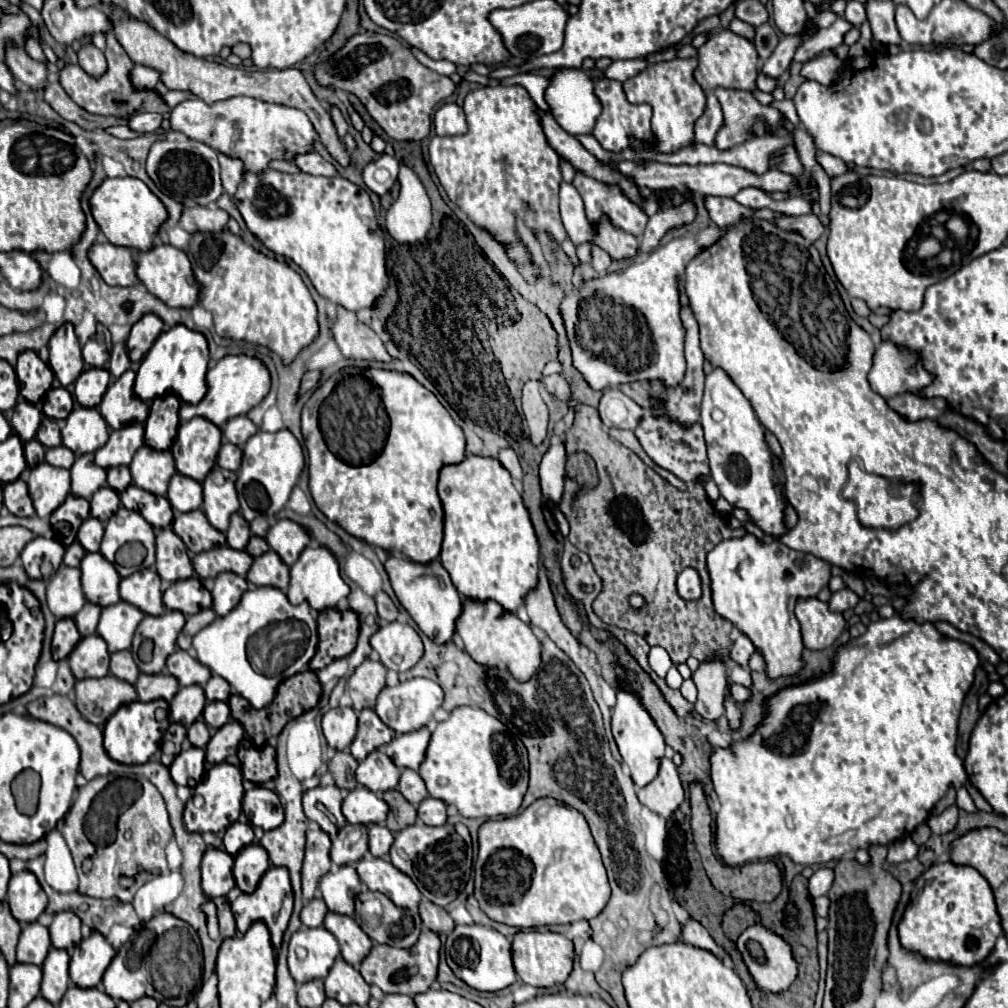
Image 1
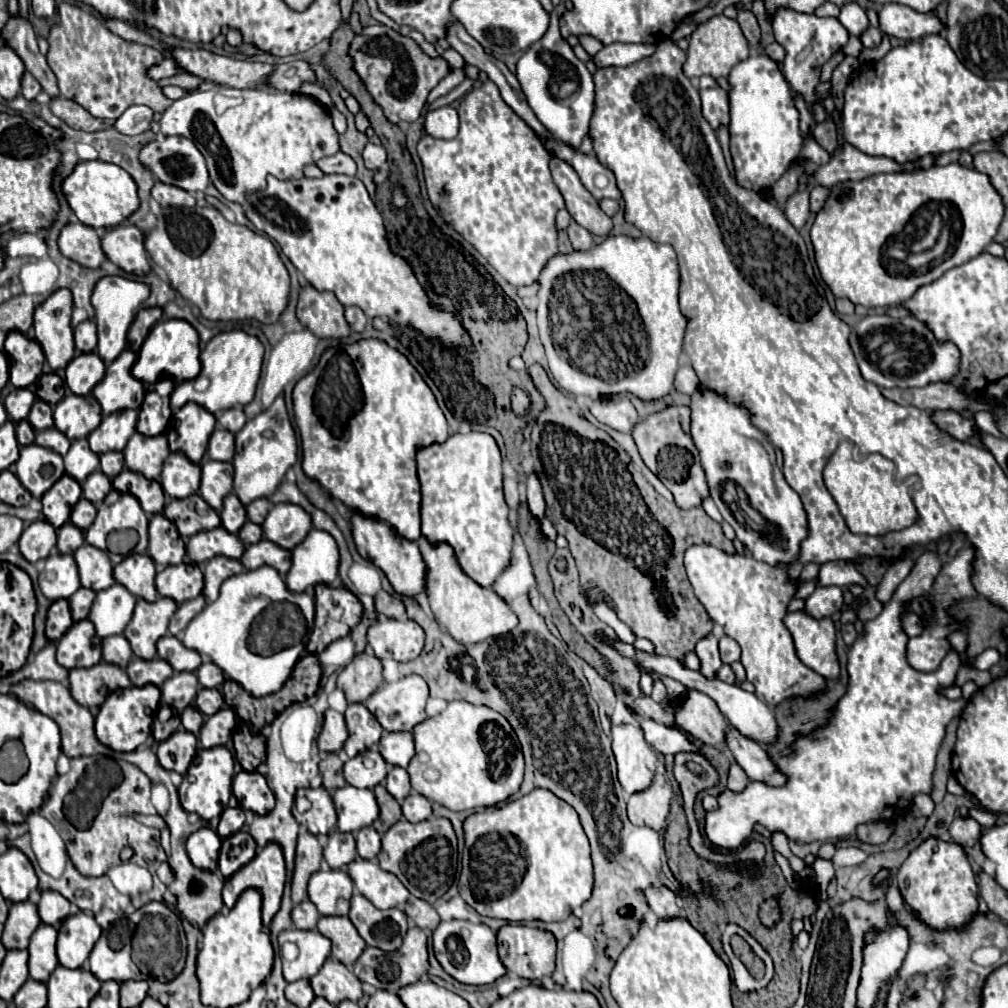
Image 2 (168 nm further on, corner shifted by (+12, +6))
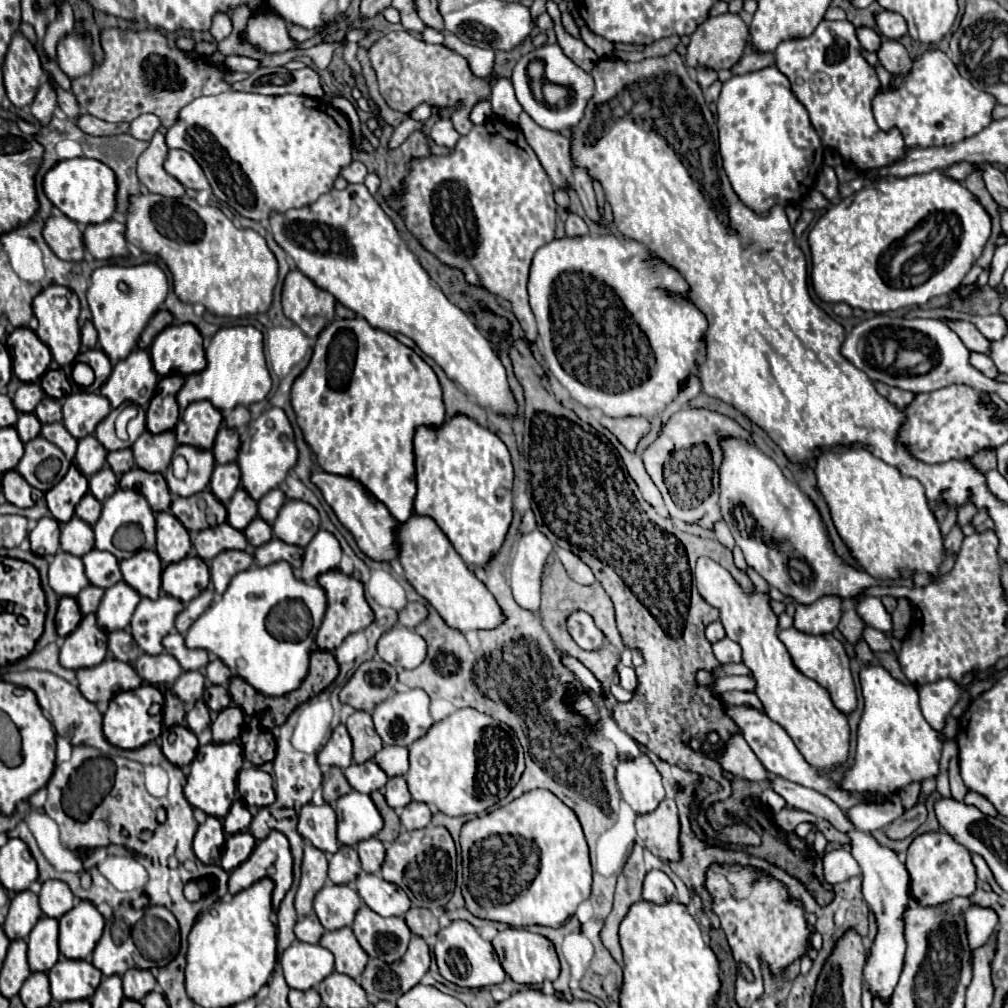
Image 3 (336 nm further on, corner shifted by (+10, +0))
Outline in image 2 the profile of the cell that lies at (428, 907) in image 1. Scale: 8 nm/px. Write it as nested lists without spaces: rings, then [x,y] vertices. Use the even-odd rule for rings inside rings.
[[[411,896],[411,898],[407,900],[405,914],[407,914],[419,928],[423,928],[423,930],[435,930],[437,924],[441,922],[437,910],[435,910],[429,902],[419,900],[419,898],[415,898],[415,896]]]

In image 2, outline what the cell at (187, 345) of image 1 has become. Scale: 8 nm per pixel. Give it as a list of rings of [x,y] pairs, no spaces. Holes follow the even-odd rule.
[[[161,320],[151,328],[149,336],[145,338],[131,372],[137,380],[145,384],[153,384],[165,378],[171,378],[175,382],[187,382],[197,378],[199,370],[201,370],[199,336],[195,328],[185,320]]]

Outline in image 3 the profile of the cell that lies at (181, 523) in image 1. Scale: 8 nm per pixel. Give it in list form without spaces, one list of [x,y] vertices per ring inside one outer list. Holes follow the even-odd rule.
[[[207,488],[189,498],[177,496],[171,504],[171,512],[181,520],[189,532],[199,532],[205,528],[219,526],[227,520],[225,504]]]

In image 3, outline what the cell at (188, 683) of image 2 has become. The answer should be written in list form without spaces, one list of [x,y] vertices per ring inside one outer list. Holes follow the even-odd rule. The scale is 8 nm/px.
[[[191,670],[191,672],[183,672],[179,676],[179,680],[171,686],[171,690],[187,704],[187,706],[193,706],[195,700],[199,700],[205,692],[205,684],[207,684],[207,678],[197,672],[197,670]]]

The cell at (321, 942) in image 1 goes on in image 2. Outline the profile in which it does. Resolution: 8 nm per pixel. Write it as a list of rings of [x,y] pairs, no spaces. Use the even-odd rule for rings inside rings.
[[[285,930],[279,934],[279,942],[285,940],[295,942],[299,946],[297,960],[283,962],[283,978],[287,982],[311,978],[331,954],[331,940],[317,930]]]

